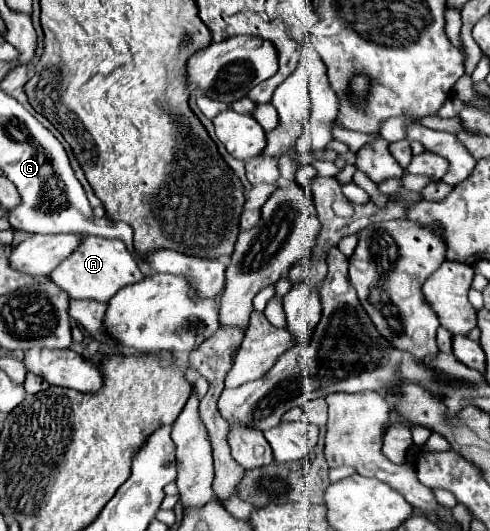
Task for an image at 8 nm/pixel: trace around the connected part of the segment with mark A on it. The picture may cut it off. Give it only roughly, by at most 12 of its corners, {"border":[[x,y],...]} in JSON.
{"border":[[85,235],[51,279],[107,303],[143,273],[121,239]]}

